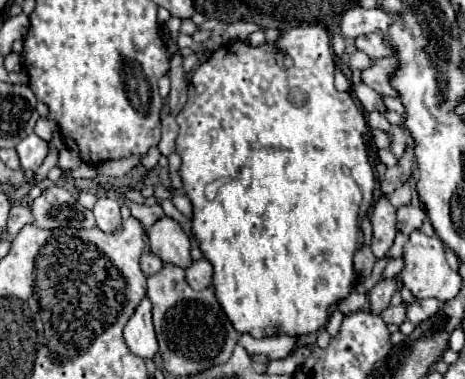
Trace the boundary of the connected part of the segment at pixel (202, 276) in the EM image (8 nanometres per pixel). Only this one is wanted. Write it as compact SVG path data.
M207 259L193 261L191 267L187 267L185 277L187 277L187 283L189 283L193 289L207 289L207 287L211 287L213 267L211 267L211 263L209 263Z

